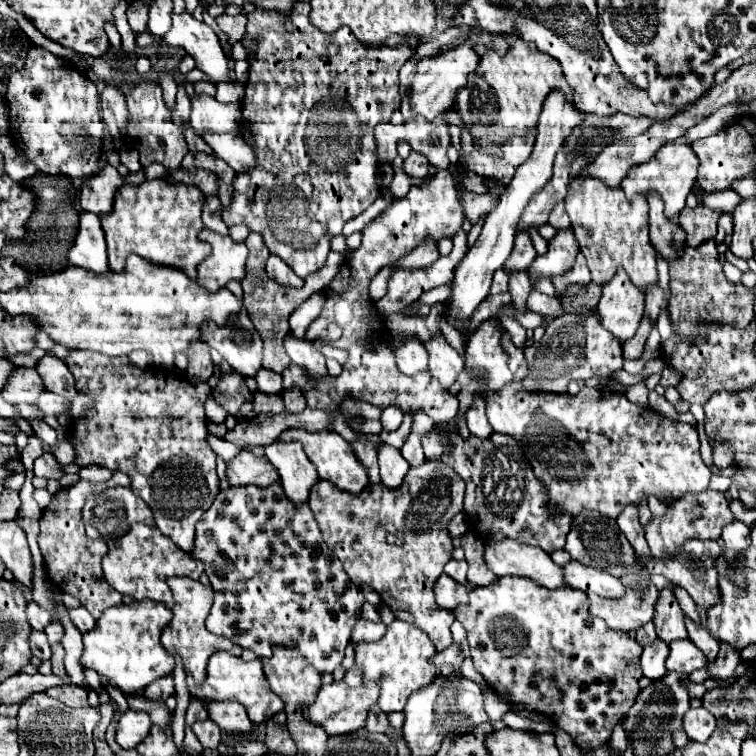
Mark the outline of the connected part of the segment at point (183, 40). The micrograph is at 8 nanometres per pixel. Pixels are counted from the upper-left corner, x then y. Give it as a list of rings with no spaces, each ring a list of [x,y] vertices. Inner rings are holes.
[[[188,11],[172,13],[172,29],[164,35],[164,41],[174,47],[182,47],[194,57],[196,67],[206,73],[214,83],[228,81],[230,69],[224,49],[220,47],[218,35],[202,21],[196,21]]]

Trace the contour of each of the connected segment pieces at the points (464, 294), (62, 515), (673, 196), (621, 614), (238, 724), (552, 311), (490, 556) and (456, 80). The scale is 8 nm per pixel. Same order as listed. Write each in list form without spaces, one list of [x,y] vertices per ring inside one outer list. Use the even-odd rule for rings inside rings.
[[[560,89],[550,91],[544,105],[542,105],[542,113],[540,113],[540,119],[538,119],[538,137],[536,137],[536,145],[534,145],[534,151],[532,151],[530,159],[520,165],[520,169],[516,171],[512,183],[500,195],[498,207],[492,213],[488,213],[478,241],[470,247],[466,257],[456,267],[452,295],[450,295],[448,303],[446,303],[446,319],[456,323],[454,329],[462,335],[464,341],[468,341],[468,337],[472,335],[470,319],[472,319],[476,307],[490,295],[490,285],[492,285],[494,271],[500,269],[504,265],[504,261],[508,259],[508,255],[512,253],[516,223],[518,223],[524,207],[550,181],[556,151],[570,137],[572,129],[576,125],[580,125],[580,123],[582,123],[582,113],[574,107],[574,103]]]
[[[78,485],[60,489],[52,497],[50,505],[44,509],[44,515],[40,519],[38,543],[42,549],[48,579],[60,591],[74,595],[82,603],[82,607],[86,607],[94,615],[94,619],[98,619],[108,607],[120,605],[122,595],[116,593],[116,589],[112,589],[102,575],[100,565],[102,565],[102,557],[108,553],[106,543],[92,541],[84,533],[84,523],[80,521],[80,509],[82,509],[84,501],[86,501],[86,493],[82,493],[78,489]]]
[[[678,137],[676,141],[670,141],[668,145],[662,145],[654,153],[654,157],[650,161],[646,161],[644,165],[634,165],[626,173],[626,177],[624,177],[624,181],[620,185],[622,185],[622,189],[624,189],[624,193],[626,193],[628,199],[632,195],[638,195],[638,193],[640,195],[646,195],[650,191],[660,193],[660,197],[666,203],[664,215],[668,219],[674,219],[680,213],[680,209],[684,209],[684,205],[686,205],[686,197],[688,197],[688,193],[692,191],[692,187],[696,183],[698,167],[700,167],[700,161],[698,161],[696,153],[692,151],[690,143],[686,141],[686,137]]]
[[[634,565],[634,569],[626,569],[624,575],[620,575],[620,581],[624,581],[628,595],[616,601],[608,601],[592,593],[588,595],[590,613],[604,619],[612,629],[634,631],[636,627],[652,619],[650,605],[656,603],[658,589],[652,583],[650,573],[640,565]]]
[[[210,701],[206,705],[206,711],[216,725],[224,731],[238,731],[238,733],[248,733],[252,729],[252,723],[248,721],[248,715],[236,701]]]
[[[536,289],[530,291],[526,303],[528,303],[528,309],[530,309],[530,311],[540,313],[540,315],[546,315],[546,317],[560,317],[560,315],[564,313],[562,303],[560,303],[556,297],[542,295],[542,293],[538,293]]]
[[[514,539],[488,541],[484,547],[484,561],[496,575],[528,577],[548,589],[564,585],[564,571],[550,559],[548,553]]]
[[[476,33],[468,39],[468,43],[458,45],[456,49],[450,51],[442,51],[438,55],[430,55],[430,57],[412,57],[402,69],[400,69],[400,95],[402,95],[402,103],[400,103],[400,113],[404,115],[404,121],[416,119],[418,115],[434,121],[438,115],[450,111],[456,105],[456,95],[458,91],[466,85],[468,73],[472,73],[476,69],[476,65],[480,63],[480,57],[476,57],[476,51],[472,49],[472,45],[476,41],[484,41],[484,43],[492,43],[492,47],[500,53],[504,53],[506,49],[506,41],[504,35],[490,35],[490,33]]]

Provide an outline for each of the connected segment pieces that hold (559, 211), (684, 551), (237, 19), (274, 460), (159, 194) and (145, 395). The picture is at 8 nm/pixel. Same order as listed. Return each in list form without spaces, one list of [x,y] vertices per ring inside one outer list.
[[[558,203],[558,205],[550,211],[550,219],[548,219],[548,223],[550,223],[554,229],[568,229],[568,227],[570,227],[568,213],[564,211],[564,203]]]
[[[690,539],[686,541],[678,553],[674,557],[668,559],[656,559],[652,557],[648,561],[648,571],[654,575],[664,575],[670,583],[680,585],[682,589],[686,589],[690,593],[690,597],[694,599],[694,603],[698,607],[708,609],[708,605],[716,605],[716,601],[720,601],[720,591],[718,591],[718,571],[714,567],[714,561],[724,555],[724,549],[716,543],[716,541],[700,541],[700,539]]]
[[[240,13],[235,16],[220,15],[216,18],[218,27],[230,35],[230,41],[240,41],[246,35],[247,17]]]
[[[272,443],[266,449],[266,457],[278,469],[280,485],[286,497],[294,505],[304,505],[310,499],[312,487],[320,481],[312,461],[308,461],[300,443]]]
[[[162,179],[144,181],[140,185],[124,183],[114,195],[110,215],[100,217],[104,235],[108,235],[108,267],[110,267],[110,271],[120,273],[120,269],[124,269],[126,255],[136,253],[136,255],[140,255],[142,259],[146,259],[154,265],[180,269],[190,279],[196,279],[198,263],[202,263],[210,255],[210,245],[198,239],[198,231],[202,229],[202,217],[200,217],[202,205],[204,205],[204,195],[194,185],[182,185],[182,183],[180,185],[170,185]]]
[[[70,349],[64,357],[64,363],[76,379],[76,391],[86,391],[96,399],[94,409],[70,427],[68,441],[74,447],[74,463],[80,467],[96,463],[108,467],[110,471],[122,471],[130,475],[132,491],[138,493],[152,509],[156,527],[166,537],[176,541],[180,549],[190,551],[194,547],[196,523],[202,513],[210,509],[216,493],[220,491],[220,481],[216,475],[216,455],[208,447],[208,429],[204,421],[204,401],[212,393],[210,385],[194,385],[162,369],[140,369],[130,361],[128,355],[108,357],[98,351]]]

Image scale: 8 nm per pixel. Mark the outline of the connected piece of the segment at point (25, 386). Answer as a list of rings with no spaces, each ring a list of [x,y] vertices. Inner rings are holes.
[[[20,367],[20,369],[14,369],[10,373],[8,383],[2,389],[2,395],[6,395],[8,403],[22,403],[22,401],[32,403],[32,399],[26,399],[26,393],[40,395],[42,389],[44,389],[44,385],[42,385],[40,375],[36,373],[36,369]],[[10,397],[22,397],[22,399],[10,399]]]

